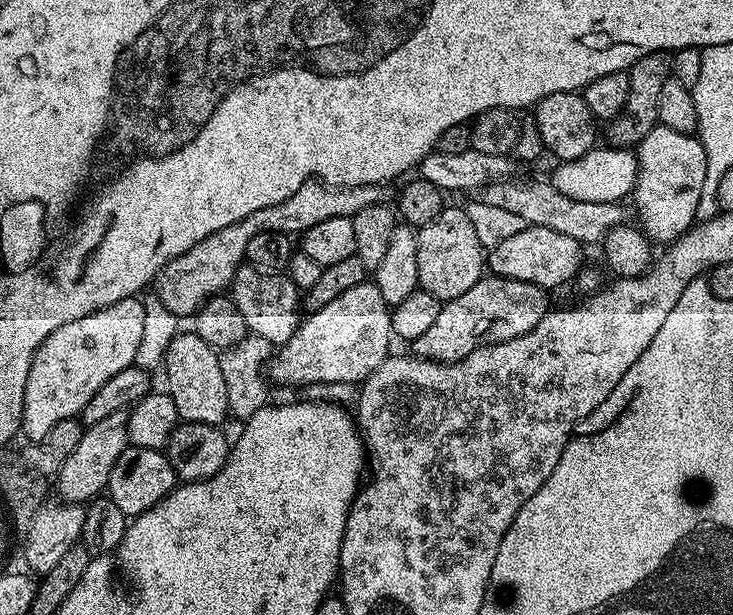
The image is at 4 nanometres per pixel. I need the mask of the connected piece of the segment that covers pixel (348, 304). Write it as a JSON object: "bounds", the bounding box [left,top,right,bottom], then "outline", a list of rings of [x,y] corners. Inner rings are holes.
{"bounds":[266,282,394,386],"outline":[[[365,282],[358,286],[353,286],[350,290],[346,290],[346,294],[341,294],[339,298],[334,298],[334,302],[330,302],[327,306],[322,306],[322,310],[308,312],[307,315],[301,319],[300,327],[297,328],[296,333],[294,333],[287,342],[279,345],[279,347],[275,349],[272,359],[268,362],[266,376],[273,385],[302,384],[302,386],[309,386],[312,384],[346,383],[356,386],[363,382],[371,372],[378,370],[378,366],[390,354],[391,348],[388,347],[390,347],[391,344],[394,344],[394,337],[392,334],[392,314],[390,311],[390,305],[386,302],[386,298],[382,298],[382,290],[378,290],[376,283]]]}

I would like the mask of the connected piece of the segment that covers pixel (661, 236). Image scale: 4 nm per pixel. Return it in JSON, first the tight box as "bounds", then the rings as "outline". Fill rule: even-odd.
{"bounds":[634,123,706,246],"outline":[[[657,123],[650,134],[640,140],[635,154],[640,163],[634,193],[636,212],[640,215],[639,227],[649,240],[660,246],[667,246],[697,223],[696,211],[702,198],[702,186],[706,182],[706,150],[702,150],[702,142],[695,135],[678,134],[678,130],[670,130],[664,124]]]}

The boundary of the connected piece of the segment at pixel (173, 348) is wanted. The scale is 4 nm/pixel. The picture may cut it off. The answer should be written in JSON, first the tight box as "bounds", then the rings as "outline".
{"bounds":[162,330,229,425],"outline":[[[180,330],[169,344],[165,352],[162,374],[168,379],[166,391],[174,402],[177,417],[184,422],[202,422],[203,424],[223,425],[224,419],[229,419],[228,399],[226,398],[226,382],[222,378],[220,352],[211,348],[202,338],[198,338],[195,330]]]}

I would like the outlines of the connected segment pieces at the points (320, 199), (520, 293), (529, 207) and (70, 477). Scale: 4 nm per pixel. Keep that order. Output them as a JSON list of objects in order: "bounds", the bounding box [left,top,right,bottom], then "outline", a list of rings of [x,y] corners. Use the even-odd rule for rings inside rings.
[{"bounds":[154,182,389,317],"outline":[[[309,182],[303,184],[286,202],[278,202],[278,206],[266,206],[266,210],[254,210],[254,214],[246,214],[242,222],[234,222],[234,226],[226,226],[190,246],[186,254],[178,254],[154,281],[154,293],[162,300],[162,305],[176,317],[191,317],[201,304],[210,296],[219,296],[231,285],[234,274],[240,265],[245,263],[246,246],[250,246],[250,238],[259,232],[283,232],[285,234],[302,234],[310,230],[310,226],[318,226],[318,222],[326,222],[326,218],[342,218],[353,216],[371,204],[383,204],[389,198],[387,187],[379,184],[370,186],[350,186],[334,188],[330,184]]]},{"bounds":[411,274,550,364],"outline":[[[485,274],[480,277],[478,282],[474,282],[474,286],[470,286],[470,290],[466,290],[466,294],[458,294],[458,298],[441,303],[438,319],[428,327],[426,334],[422,334],[422,338],[411,341],[411,351],[422,360],[433,360],[439,364],[453,364],[474,354],[474,350],[478,350],[482,346],[510,342],[512,338],[518,338],[530,330],[534,330],[534,326],[538,326],[538,322],[542,322],[544,315],[550,311],[548,296],[549,293],[538,287],[537,284]]]},{"bounds":[478,178,625,246],"outline":[[[512,178],[499,180],[496,184],[488,184],[479,189],[478,199],[486,202],[486,206],[498,206],[502,210],[511,210],[522,218],[525,225],[546,226],[546,230],[558,230],[558,234],[567,234],[582,246],[588,244],[603,245],[604,239],[625,223],[623,203],[611,204],[610,202],[578,202],[578,198],[566,198],[550,182],[544,184],[534,180],[530,184]]]},{"bounds":[54,412,128,505],"outline":[[[128,412],[109,414],[102,422],[94,422],[85,427],[82,442],[74,446],[74,451],[66,462],[62,462],[59,472],[54,477],[54,488],[60,491],[59,499],[70,504],[87,505],[97,499],[107,489],[110,470],[114,470],[114,462],[125,450],[128,443]]]}]

